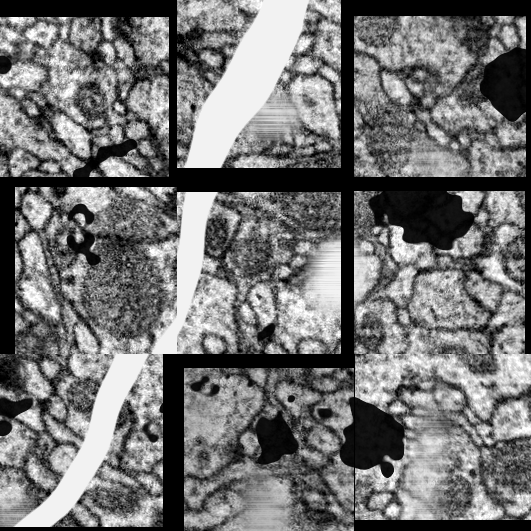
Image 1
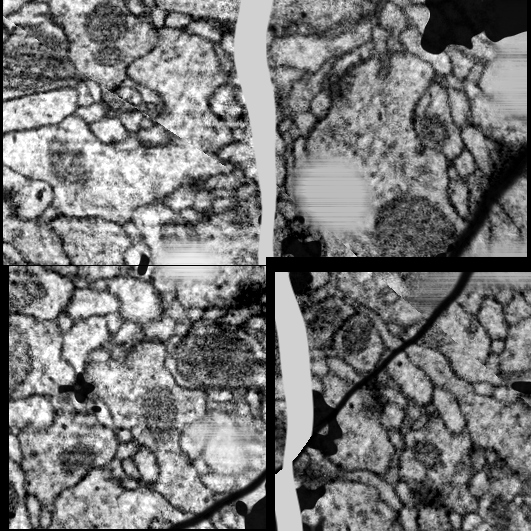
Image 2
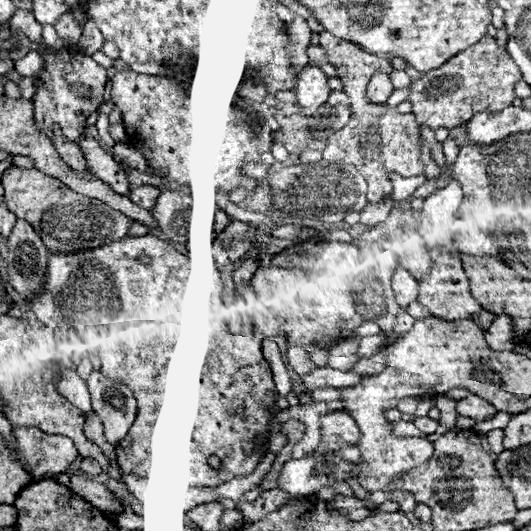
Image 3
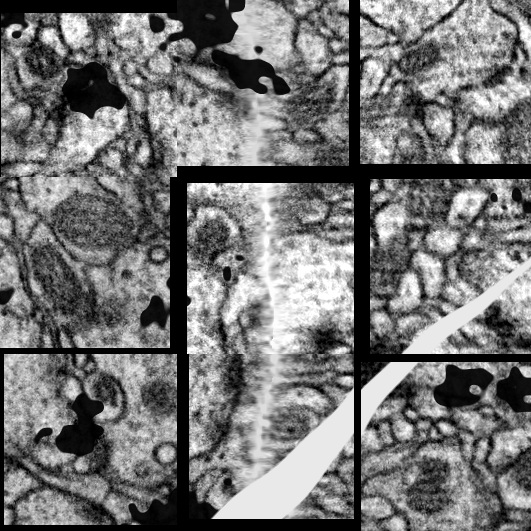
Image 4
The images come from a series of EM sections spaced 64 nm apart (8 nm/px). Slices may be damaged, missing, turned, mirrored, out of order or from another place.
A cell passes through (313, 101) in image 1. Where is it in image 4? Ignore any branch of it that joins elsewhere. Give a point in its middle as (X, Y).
(319, 58)

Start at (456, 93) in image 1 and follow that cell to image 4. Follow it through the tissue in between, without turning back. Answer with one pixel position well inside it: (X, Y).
(474, 42)

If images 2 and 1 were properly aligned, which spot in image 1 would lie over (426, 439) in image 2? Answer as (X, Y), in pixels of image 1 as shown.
(96, 117)

